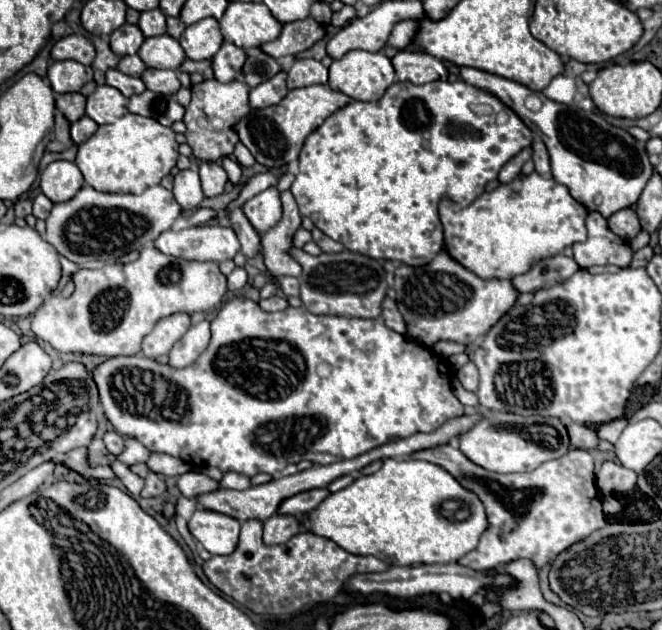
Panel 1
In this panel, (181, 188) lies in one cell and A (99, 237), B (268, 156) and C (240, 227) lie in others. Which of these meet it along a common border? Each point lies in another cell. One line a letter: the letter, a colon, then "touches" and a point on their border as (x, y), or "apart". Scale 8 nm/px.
A: touches (177, 202)
B: apart
C: apart

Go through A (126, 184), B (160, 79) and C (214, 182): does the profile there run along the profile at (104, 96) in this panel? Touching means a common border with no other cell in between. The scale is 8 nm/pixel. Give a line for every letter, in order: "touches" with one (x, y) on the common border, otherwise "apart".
A: touches (115, 120)
B: apart
C: apart

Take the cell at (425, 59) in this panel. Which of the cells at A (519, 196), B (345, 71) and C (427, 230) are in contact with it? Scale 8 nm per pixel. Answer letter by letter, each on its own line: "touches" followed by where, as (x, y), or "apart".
A: apart
B: touches (394, 69)
C: touches (421, 84)

